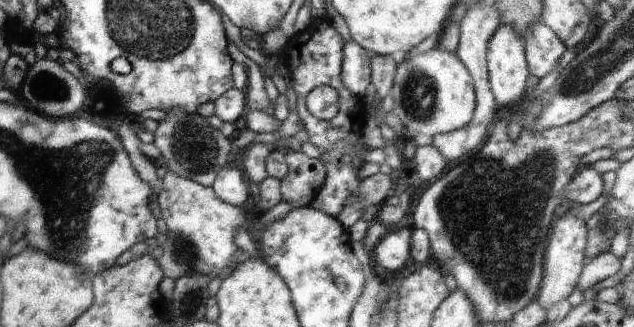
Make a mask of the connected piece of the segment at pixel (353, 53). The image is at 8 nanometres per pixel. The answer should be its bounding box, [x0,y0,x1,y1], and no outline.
[340,42,372,98]

